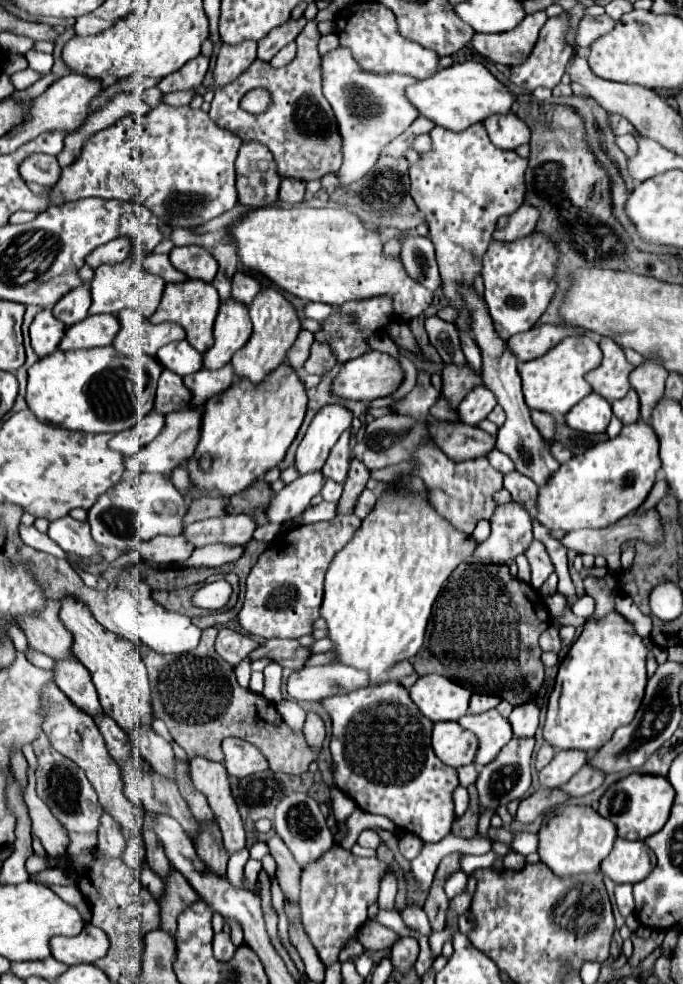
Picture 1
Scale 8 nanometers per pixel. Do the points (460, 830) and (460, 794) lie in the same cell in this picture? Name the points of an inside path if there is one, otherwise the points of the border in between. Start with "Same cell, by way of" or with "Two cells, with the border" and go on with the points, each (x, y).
Two cells, with the border (456, 817), (463, 816), (464, 811), (467, 811), (470, 802), (467, 789)

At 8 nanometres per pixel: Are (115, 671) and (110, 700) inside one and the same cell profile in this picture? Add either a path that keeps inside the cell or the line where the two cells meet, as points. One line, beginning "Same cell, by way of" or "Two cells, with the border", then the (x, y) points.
Same cell, by way of (116, 686)

